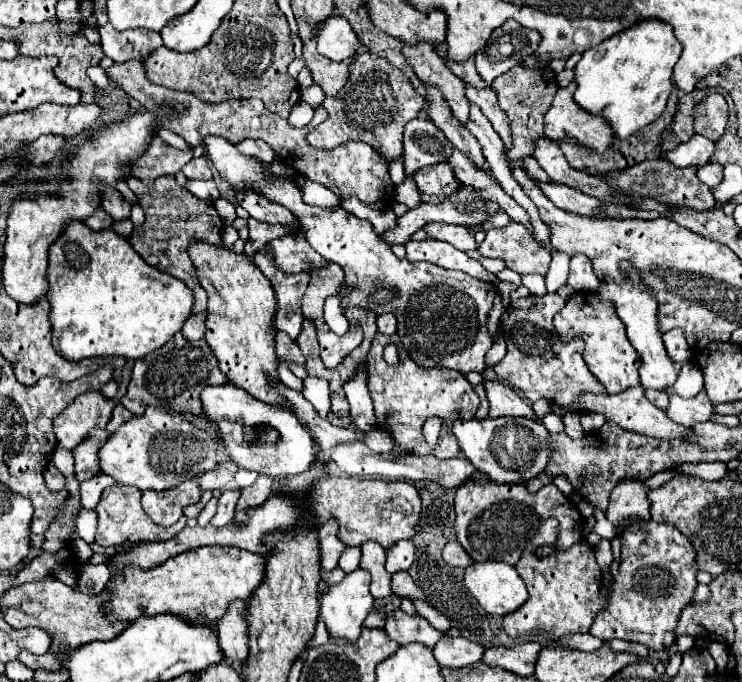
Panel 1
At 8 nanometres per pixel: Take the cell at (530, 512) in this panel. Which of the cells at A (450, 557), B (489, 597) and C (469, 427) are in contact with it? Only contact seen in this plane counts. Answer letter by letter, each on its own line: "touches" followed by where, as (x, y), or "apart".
A: touches (465, 551)
B: touches (494, 560)
C: touches (495, 481)

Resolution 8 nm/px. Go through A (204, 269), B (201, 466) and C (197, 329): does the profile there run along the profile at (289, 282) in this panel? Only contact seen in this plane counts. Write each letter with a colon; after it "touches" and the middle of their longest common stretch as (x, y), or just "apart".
A: touches (273, 290)
B: apart
C: apart

